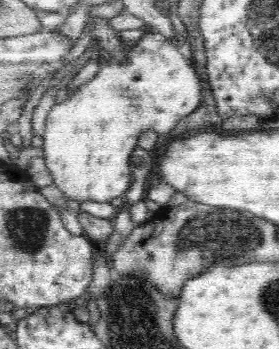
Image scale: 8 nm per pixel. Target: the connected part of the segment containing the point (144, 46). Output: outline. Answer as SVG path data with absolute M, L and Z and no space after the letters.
M153 30L143 32L134 46L127 47L125 61L118 63L109 55L98 56L99 70L91 80L80 86L65 102L51 108L45 120L43 153L53 182L67 198L74 201L101 203L123 197L133 183L130 156L138 146L142 132L169 133L182 119L202 104L199 74L178 52L176 42Z

